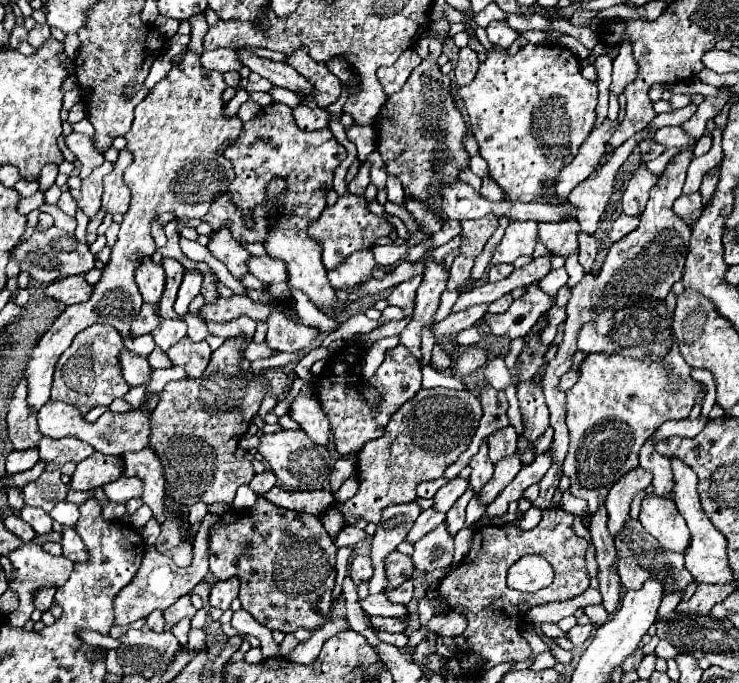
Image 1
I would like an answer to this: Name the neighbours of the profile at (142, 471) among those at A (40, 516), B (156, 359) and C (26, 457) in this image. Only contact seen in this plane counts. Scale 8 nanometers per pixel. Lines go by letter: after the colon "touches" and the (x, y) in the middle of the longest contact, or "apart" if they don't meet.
A: apart
B: apart
C: apart

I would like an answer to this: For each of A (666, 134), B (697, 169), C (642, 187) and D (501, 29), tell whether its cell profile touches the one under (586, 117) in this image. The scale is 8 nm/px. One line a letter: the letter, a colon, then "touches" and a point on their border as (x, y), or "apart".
A: apart
B: apart
C: apart
D: touches (501, 46)

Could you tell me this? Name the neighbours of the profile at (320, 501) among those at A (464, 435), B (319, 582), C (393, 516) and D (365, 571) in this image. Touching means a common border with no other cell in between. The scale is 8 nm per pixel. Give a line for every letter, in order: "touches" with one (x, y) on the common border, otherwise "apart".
A: touches (326, 507)
B: touches (289, 509)
C: apart
D: apart

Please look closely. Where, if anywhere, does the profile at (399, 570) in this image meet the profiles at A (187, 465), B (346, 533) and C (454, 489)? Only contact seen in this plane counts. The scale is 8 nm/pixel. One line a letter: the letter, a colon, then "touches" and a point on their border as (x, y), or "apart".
A: apart
B: apart
C: apart

